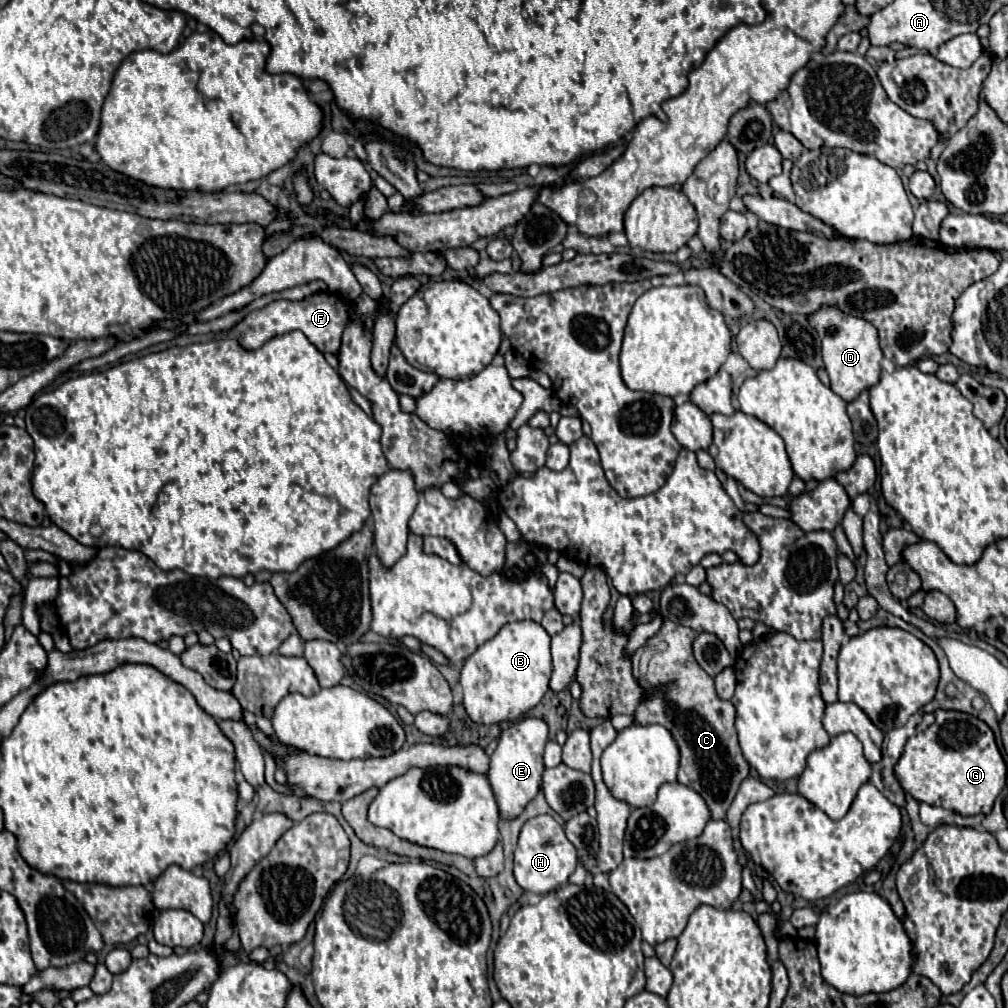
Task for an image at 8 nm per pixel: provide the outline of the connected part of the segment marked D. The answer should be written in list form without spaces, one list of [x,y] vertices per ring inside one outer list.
[[[823,306],[809,314],[807,320],[823,342],[823,362],[835,394],[839,394],[845,402],[851,402],[863,390],[869,390],[873,384],[877,384],[883,352],[879,348],[879,332],[869,320],[845,314],[837,306]]]

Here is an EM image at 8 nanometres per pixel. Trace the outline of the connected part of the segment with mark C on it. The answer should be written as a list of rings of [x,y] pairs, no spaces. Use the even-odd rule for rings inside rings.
[[[665,620],[663,628],[635,650],[633,658],[649,658],[641,660],[643,664],[635,670],[639,684],[649,688],[649,696],[635,712],[635,724],[661,724],[671,730],[671,734],[675,734],[681,750],[677,780],[701,794],[711,812],[711,820],[725,820],[727,810],[741,782],[749,776],[751,766],[743,758],[737,742],[735,706],[717,696],[713,678],[691,656],[691,644],[695,636],[697,632],[691,628]],[[661,684],[667,684],[665,696],[657,696],[653,692],[653,688]]]

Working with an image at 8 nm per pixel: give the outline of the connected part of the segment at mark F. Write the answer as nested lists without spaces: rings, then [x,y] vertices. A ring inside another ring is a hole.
[[[319,292],[319,294],[307,296],[307,298],[297,300],[297,302],[291,302],[291,300],[273,300],[265,308],[249,312],[243,320],[239,320],[229,330],[229,334],[237,336],[239,344],[245,350],[257,350],[267,340],[271,340],[275,336],[287,334],[291,330],[301,330],[307,336],[307,340],[311,344],[315,344],[323,354],[337,356],[339,348],[341,348],[341,334],[343,334],[345,326],[351,321],[350,306],[347,304],[343,298],[333,296],[329,292]]]

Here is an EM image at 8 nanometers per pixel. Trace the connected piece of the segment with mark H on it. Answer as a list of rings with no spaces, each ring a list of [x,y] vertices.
[[[535,816],[525,822],[515,848],[515,880],[525,892],[547,894],[559,886],[565,886],[577,864],[577,850],[567,840],[561,824],[553,816]]]

